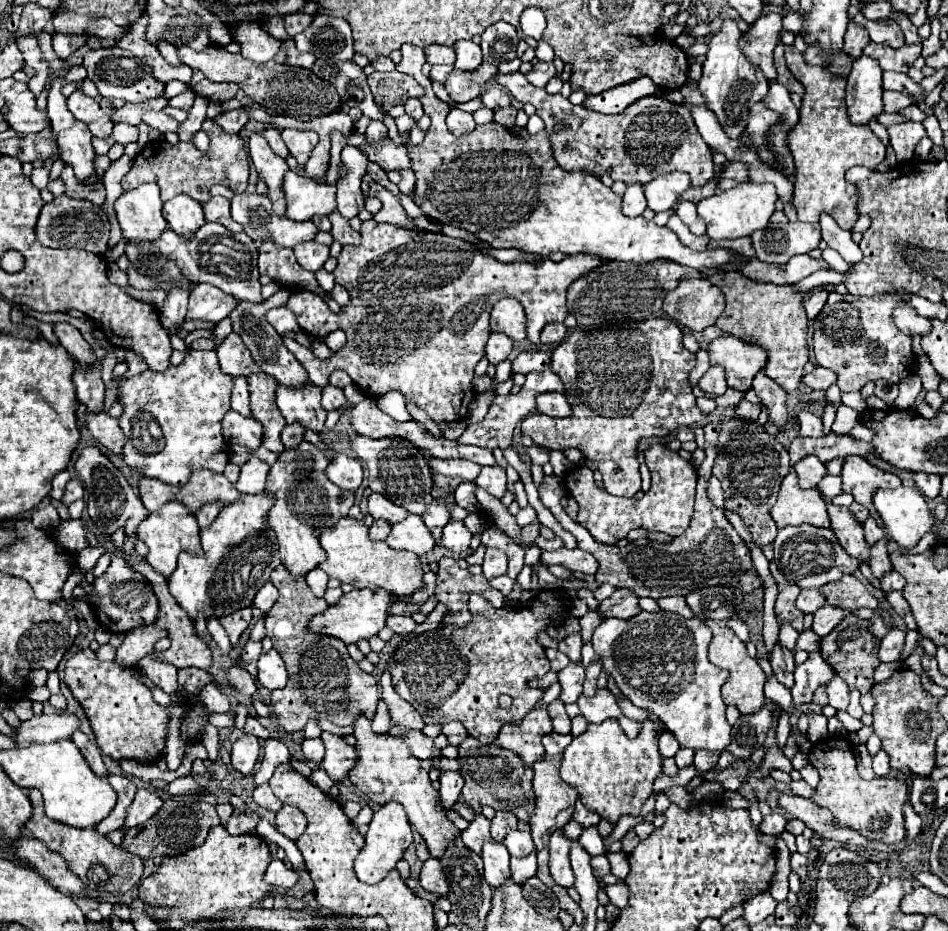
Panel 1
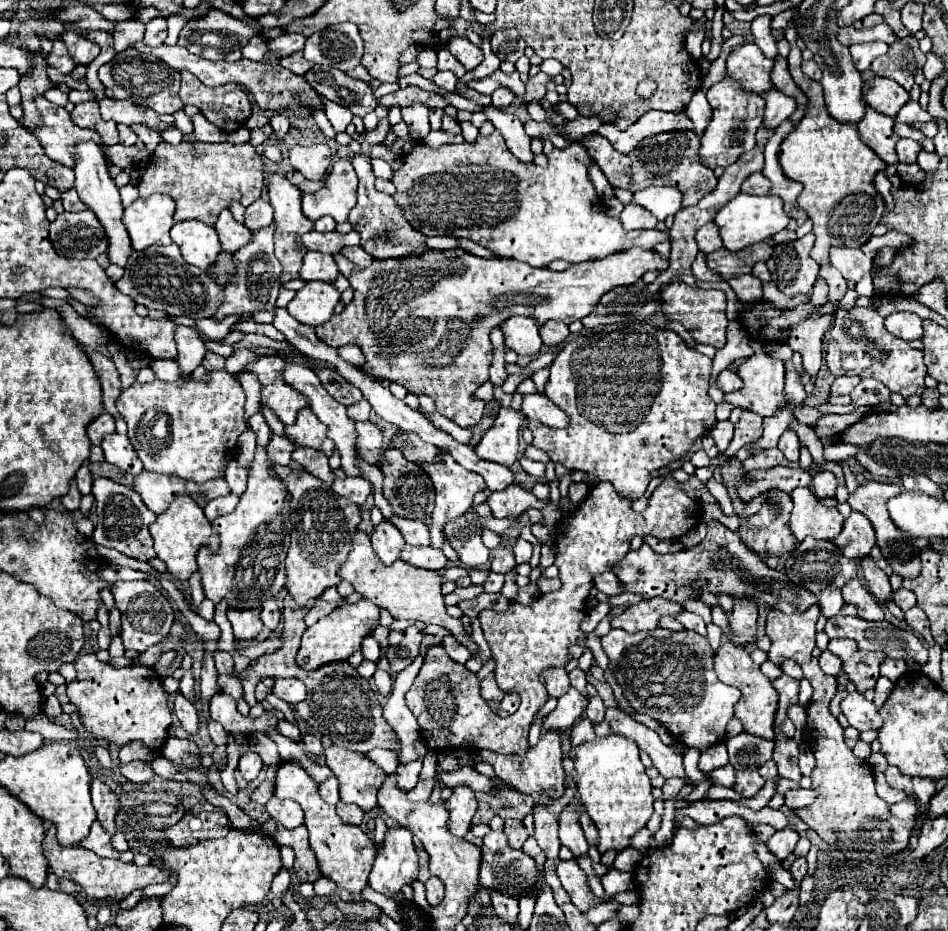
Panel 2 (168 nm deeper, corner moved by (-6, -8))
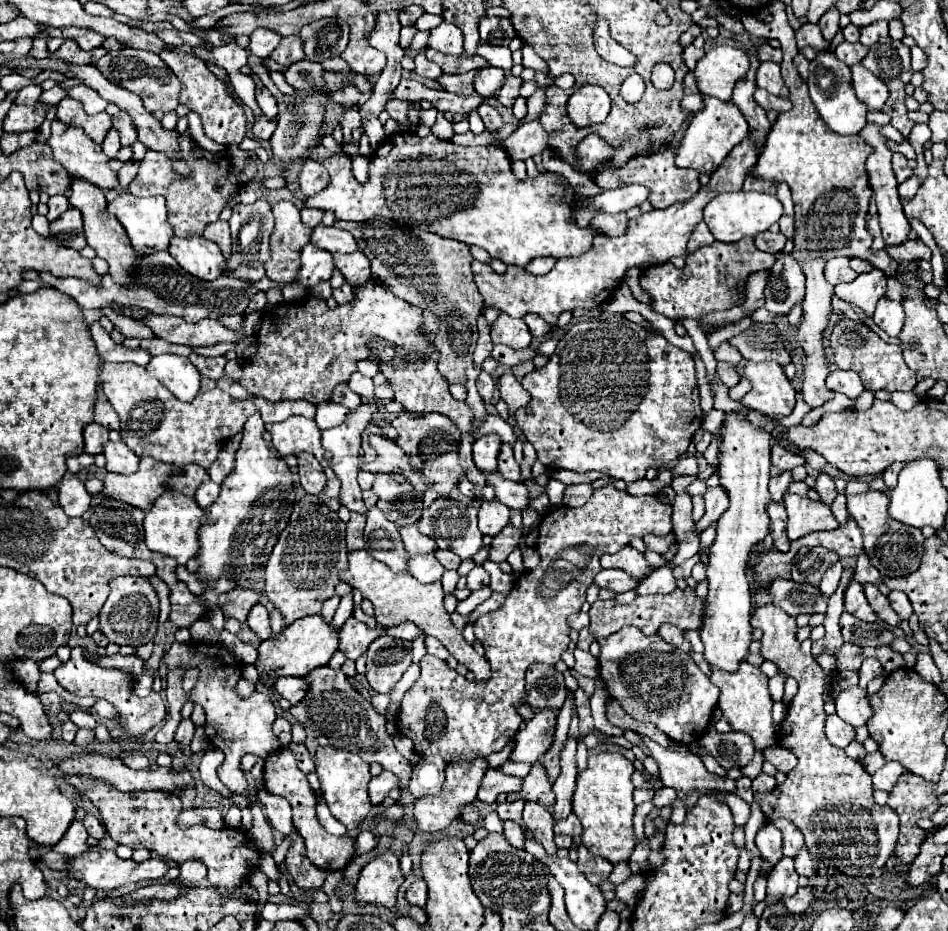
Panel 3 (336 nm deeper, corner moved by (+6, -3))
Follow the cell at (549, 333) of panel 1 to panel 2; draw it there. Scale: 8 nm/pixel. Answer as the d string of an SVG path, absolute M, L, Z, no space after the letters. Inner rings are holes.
M548 321L540 327L540 337L544 341L544 345L548 347L554 347L554 345L560 345L566 337L568 337L568 325L560 323L560 321Z

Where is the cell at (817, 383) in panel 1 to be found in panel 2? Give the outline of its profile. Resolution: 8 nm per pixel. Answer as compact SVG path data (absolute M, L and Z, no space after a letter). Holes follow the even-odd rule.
M836 377L830 393L832 395L850 395L850 391L860 383L860 377Z

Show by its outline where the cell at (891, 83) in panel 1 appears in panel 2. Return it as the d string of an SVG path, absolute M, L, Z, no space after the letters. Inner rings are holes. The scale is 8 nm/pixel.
M876 77L866 93L866 99L866 103L876 111L894 117L900 111L900 107L910 99L910 95L894 79Z

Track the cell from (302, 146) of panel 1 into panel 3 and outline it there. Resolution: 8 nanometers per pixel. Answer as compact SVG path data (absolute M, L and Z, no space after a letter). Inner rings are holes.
M312 158L304 160L302 162L302 170L300 170L300 190L302 194L308 198L308 196L314 196L318 194L320 190L324 190L324 186L328 186L330 178L328 178L328 172L324 170L324 166Z

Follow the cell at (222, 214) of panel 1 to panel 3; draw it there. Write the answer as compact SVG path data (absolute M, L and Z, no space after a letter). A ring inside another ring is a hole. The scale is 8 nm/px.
M216 220L212 224L206 226L204 230L204 238L208 238L210 242L216 242L222 250L222 254L226 258L230 258L232 254L232 240L230 240L230 228L228 228L228 222L224 220Z

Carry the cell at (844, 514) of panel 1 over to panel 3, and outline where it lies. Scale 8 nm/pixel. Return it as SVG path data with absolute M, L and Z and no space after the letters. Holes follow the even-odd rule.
M864 584L864 592L866 592L866 598L868 598L870 606L874 608L874 612L878 614L878 618L882 622L886 622L888 626L900 626L902 618L892 610L888 598L884 594L880 594L874 584Z

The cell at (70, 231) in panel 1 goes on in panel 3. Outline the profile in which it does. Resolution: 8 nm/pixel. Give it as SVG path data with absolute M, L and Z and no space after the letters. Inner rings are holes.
M76 208L66 210L56 222L52 222L50 230L52 230L52 238L60 240L68 248L82 250L86 246L86 238L82 230L82 216L80 216L80 210Z

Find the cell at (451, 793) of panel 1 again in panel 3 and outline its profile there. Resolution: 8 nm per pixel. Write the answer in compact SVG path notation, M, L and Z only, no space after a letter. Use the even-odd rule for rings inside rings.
M478 756L476 760L470 762L456 762L452 766L446 767L446 780L442 784L440 794L436 796L422 796L418 800L414 800L414 822L416 828L420 828L422 832L442 832L450 826L450 822L454 822L460 816L460 808L474 802L476 800L476 790L480 786L480 778L486 772L486 762L482 756Z

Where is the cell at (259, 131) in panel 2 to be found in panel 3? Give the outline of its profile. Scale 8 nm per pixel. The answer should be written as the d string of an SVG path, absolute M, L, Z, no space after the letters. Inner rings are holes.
M260 116L260 118L256 120L254 128L252 128L254 138L260 140L260 142L270 140L270 136L272 136L274 130L276 130L276 120L270 120L270 118L264 118L264 116Z

